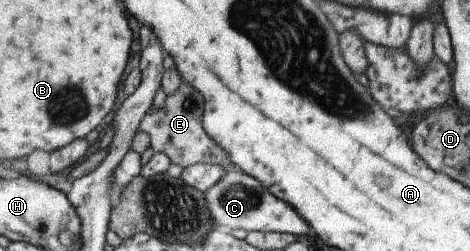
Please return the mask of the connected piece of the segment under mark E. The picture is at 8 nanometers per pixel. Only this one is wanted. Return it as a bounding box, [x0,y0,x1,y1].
[139,82,233,170]

